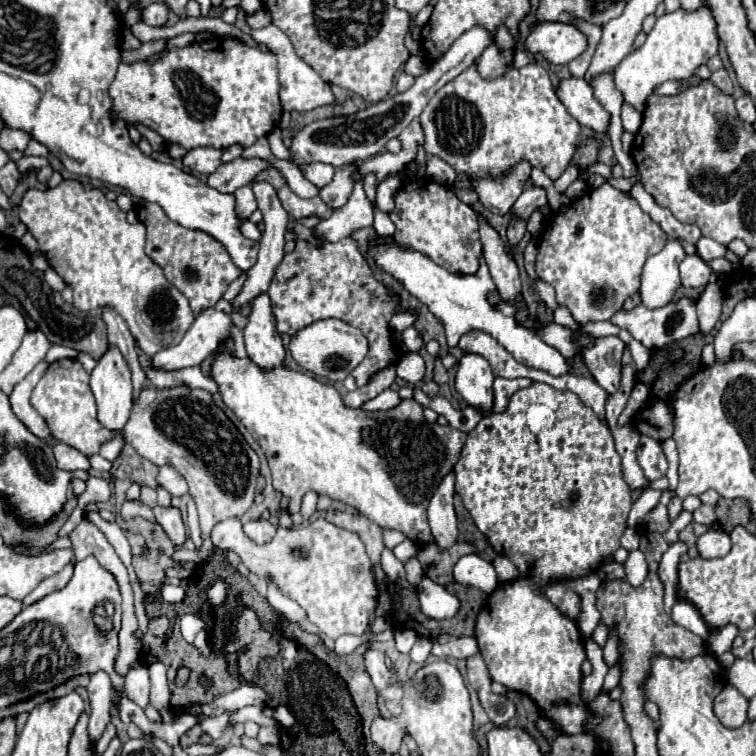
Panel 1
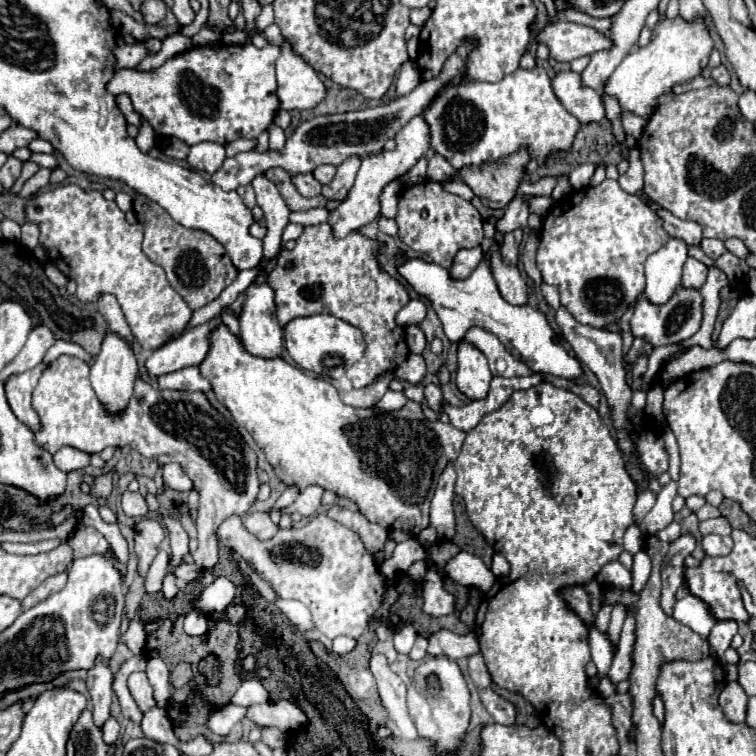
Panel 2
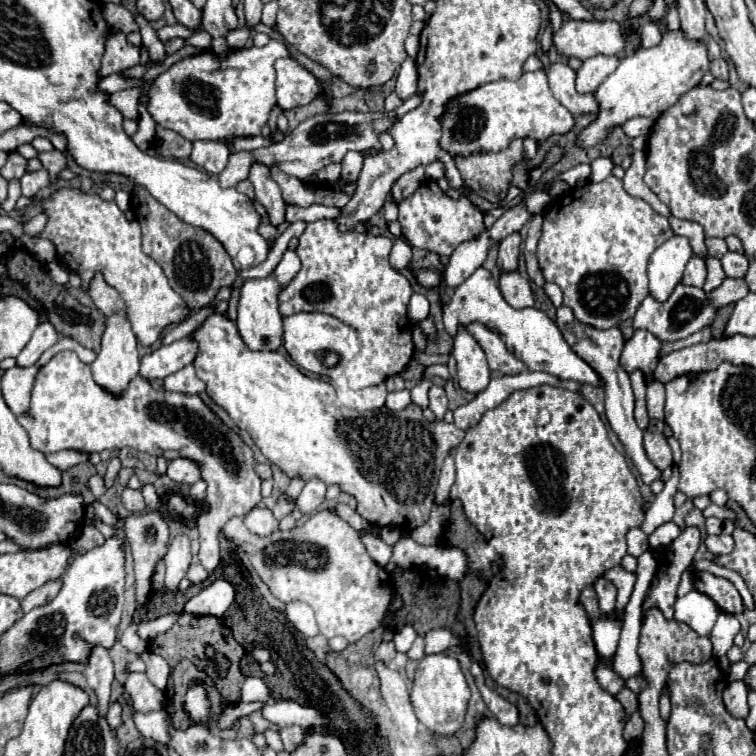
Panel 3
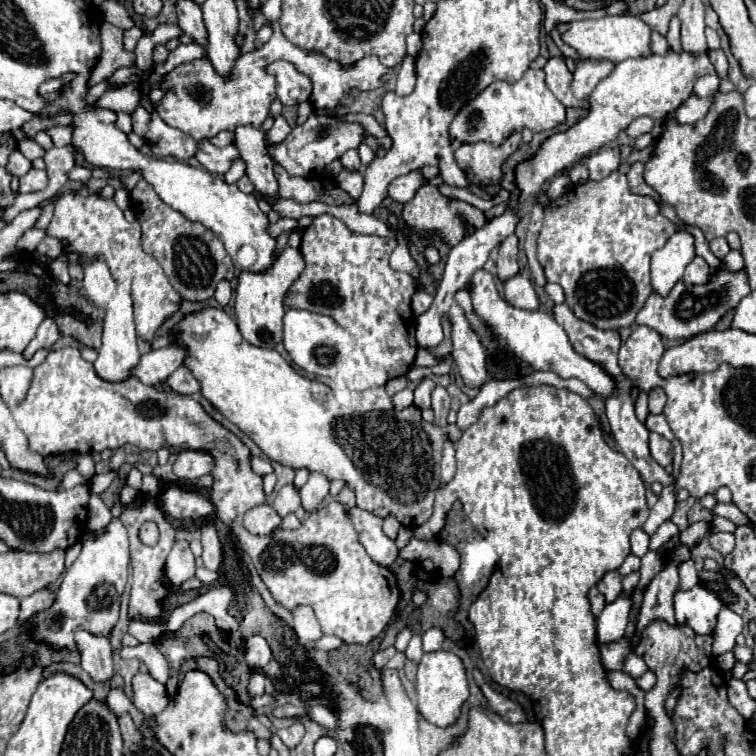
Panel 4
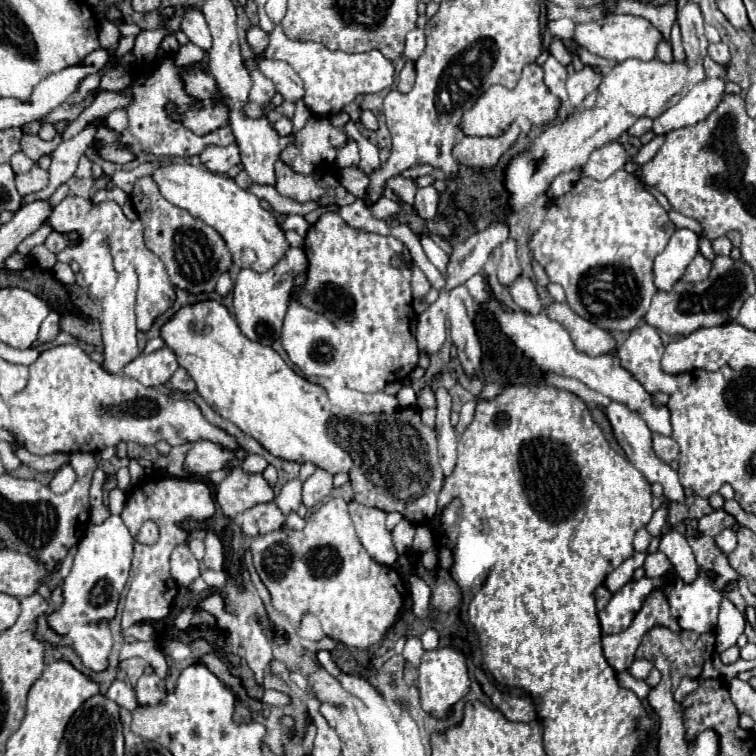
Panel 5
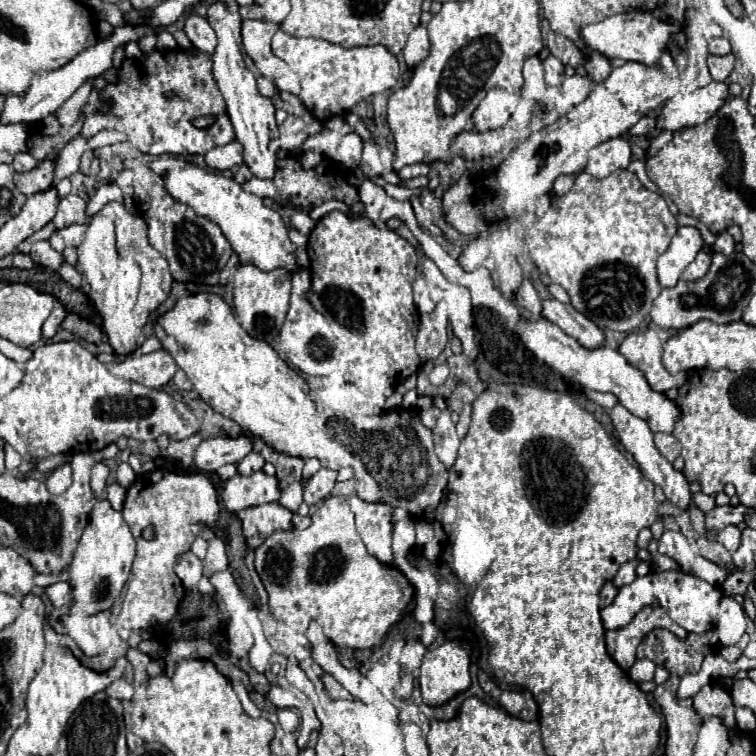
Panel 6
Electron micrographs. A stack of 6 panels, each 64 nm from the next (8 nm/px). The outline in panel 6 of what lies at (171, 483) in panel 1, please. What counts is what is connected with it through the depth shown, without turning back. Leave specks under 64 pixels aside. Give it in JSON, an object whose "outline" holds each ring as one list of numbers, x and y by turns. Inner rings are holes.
{"outline":[[246,436,206,438,194,450,192,464,198,472,204,472,204,474,216,472,224,464,238,464,250,452,252,452,252,440]]}

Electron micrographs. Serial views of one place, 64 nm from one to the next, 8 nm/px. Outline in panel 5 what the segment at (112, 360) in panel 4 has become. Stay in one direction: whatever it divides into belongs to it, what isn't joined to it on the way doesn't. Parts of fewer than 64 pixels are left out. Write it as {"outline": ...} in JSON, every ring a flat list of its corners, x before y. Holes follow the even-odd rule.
{"outline":[[118,278,114,290,100,300,98,304,102,306,102,340,104,340,104,362,102,368,108,370,110,374,120,372,128,362,138,358,140,350,136,344,136,316,134,316,134,302,136,302,136,278]]}

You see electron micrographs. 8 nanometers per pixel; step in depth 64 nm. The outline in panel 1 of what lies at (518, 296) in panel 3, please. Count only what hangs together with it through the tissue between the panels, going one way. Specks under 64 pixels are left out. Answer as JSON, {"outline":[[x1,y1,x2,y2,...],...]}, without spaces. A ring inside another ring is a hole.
{"outline":[[478,214,478,230,480,230,482,250,484,250,484,260,496,284,496,290,504,302,514,302,514,298,522,290,518,266,514,258,508,254,508,250,504,248,500,234,480,214]]}

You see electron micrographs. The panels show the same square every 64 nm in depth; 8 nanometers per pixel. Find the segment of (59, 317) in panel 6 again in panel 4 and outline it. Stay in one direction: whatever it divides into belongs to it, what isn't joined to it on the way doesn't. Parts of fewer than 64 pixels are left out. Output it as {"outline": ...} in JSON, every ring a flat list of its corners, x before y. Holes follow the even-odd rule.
{"outline":[[46,318,40,326,38,326,38,332,36,336,32,338,32,342,26,346,26,350,22,352,22,356,26,360,30,360,34,356,36,350,42,350,42,348,50,348,56,340,60,338,60,332,58,332,58,326,52,318]]}

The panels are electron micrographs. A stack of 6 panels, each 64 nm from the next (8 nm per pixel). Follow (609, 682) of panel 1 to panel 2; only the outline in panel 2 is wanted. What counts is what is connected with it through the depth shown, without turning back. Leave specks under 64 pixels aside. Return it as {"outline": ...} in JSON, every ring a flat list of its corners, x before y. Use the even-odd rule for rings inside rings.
{"outline":[[630,610,624,620,618,650,616,650,612,666,608,670,608,678,612,684,618,684,628,678,628,672,632,668,632,644,634,644,634,612]]}

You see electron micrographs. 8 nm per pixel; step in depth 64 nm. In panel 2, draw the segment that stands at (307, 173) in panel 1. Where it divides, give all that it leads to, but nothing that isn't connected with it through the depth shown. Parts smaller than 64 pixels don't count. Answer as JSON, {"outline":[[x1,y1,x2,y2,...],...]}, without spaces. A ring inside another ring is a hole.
{"outline":[[330,164,318,166,318,168,314,168,312,176,314,176,320,184,328,184,328,182,332,182,332,178,336,176,336,166,330,166]]}

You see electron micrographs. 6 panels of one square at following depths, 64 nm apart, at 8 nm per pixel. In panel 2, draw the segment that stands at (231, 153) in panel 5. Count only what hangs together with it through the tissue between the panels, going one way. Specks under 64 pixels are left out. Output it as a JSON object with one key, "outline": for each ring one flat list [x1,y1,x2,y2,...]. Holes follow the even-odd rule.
{"outline":[[196,144,190,148,190,154,188,154,188,164,198,170,198,172,208,172,208,174,214,174,220,164,226,160,226,154,224,154,224,146,220,144]]}

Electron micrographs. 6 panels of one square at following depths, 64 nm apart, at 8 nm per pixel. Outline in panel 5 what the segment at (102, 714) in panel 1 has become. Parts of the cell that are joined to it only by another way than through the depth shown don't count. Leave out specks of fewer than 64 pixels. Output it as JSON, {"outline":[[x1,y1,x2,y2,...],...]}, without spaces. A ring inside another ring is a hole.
{"outline":[[76,624,70,628,68,636,74,642,74,650,86,668,94,672,108,668,108,654,112,648,112,634,108,624]]}

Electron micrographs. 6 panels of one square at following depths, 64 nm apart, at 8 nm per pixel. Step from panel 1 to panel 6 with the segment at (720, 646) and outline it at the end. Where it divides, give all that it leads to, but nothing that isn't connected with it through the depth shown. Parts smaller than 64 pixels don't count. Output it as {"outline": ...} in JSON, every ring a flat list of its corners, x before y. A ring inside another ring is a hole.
{"outline":[[722,596,716,624,719,644,722,647,738,644,740,636,746,632,746,620,744,608,732,596]]}

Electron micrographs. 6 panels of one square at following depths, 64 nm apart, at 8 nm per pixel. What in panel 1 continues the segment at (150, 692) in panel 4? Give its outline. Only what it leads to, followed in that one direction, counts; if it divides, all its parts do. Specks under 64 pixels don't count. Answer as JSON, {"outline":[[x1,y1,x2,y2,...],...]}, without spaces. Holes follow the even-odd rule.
{"outline":[[144,666,132,668,126,674,126,696,136,702,140,708,148,706,148,694,150,694,150,678,148,678,148,670]]}

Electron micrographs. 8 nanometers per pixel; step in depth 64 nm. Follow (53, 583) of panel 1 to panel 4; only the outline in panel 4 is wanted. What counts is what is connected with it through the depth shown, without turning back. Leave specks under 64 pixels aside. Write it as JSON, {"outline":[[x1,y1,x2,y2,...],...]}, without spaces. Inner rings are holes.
{"outline":[[42,588,42,590,22,598,20,600,20,620,28,620,32,614,50,608,54,598,56,598,56,592,50,588]]}

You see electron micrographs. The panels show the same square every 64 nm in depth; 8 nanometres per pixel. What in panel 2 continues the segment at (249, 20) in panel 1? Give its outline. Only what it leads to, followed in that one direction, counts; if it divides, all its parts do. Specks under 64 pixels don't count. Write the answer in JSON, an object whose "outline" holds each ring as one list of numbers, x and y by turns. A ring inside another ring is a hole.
{"outline":[[266,4,266,6,262,6,262,12,256,16,256,28,258,30,264,30,272,22,274,22,274,10,272,10,270,4]]}

